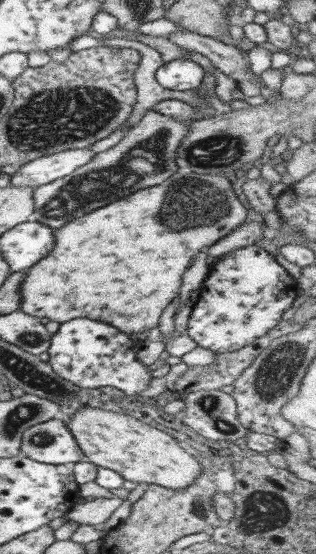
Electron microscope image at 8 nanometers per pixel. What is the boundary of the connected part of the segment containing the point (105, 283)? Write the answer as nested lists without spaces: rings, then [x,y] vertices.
[[[180,170],[170,176],[166,181],[154,187],[147,187],[136,191],[136,194],[128,195],[124,199],[104,205],[94,210],[94,207],[87,212],[86,215],[73,219],[70,223],[64,224],[62,227],[54,230],[55,240],[53,241],[52,251],[44,256],[38,263],[32,265],[26,270],[25,276],[19,285],[21,295],[21,304],[19,309],[32,317],[46,317],[49,321],[56,323],[66,323],[70,319],[76,317],[87,317],[88,319],[100,320],[102,323],[111,324],[124,333],[142,333],[153,327],[159,327],[159,319],[163,309],[174,299],[179,297],[180,279],[184,275],[184,271],[188,269],[188,265],[192,263],[196,251],[200,251],[202,247],[210,247],[219,239],[227,236],[230,232],[242,225],[248,215],[246,207],[240,203],[238,197],[232,190],[230,180],[224,174],[199,174],[189,170]]]

